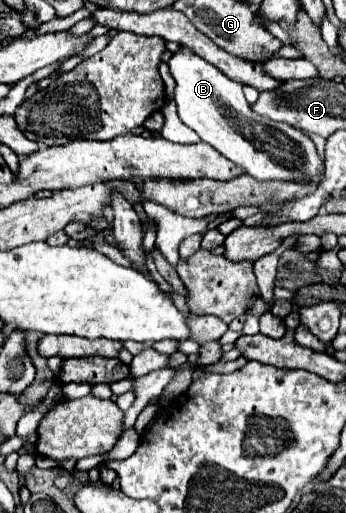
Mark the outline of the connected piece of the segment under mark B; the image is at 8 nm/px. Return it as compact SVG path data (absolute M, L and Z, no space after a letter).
M179 47L167 61L169 73L175 79L175 105L179 119L193 129L201 141L215 147L229 161L241 165L245 173L259 181L301 181L317 179L317 169L323 161L317 155L313 141L287 123L277 123L257 115L245 101L243 87L225 77L189 47Z

